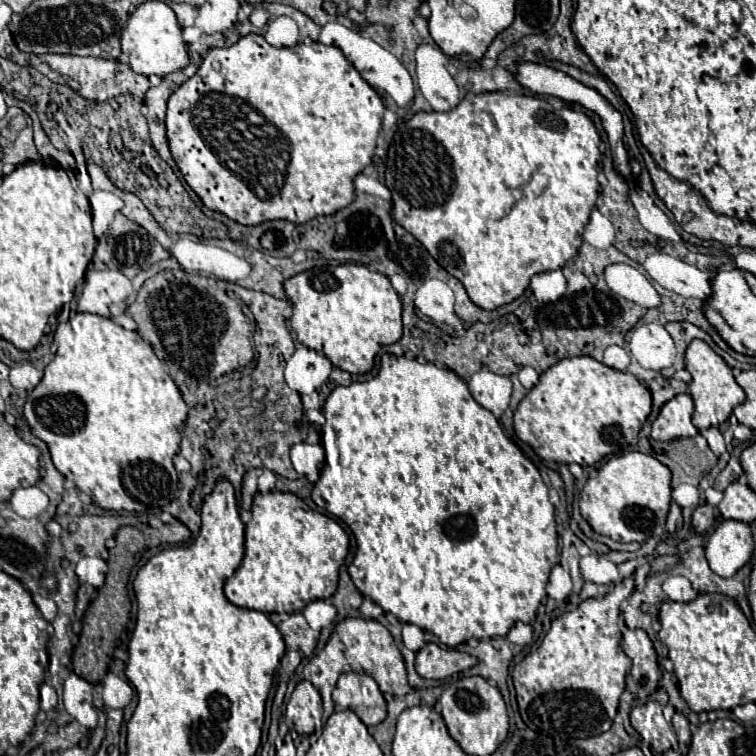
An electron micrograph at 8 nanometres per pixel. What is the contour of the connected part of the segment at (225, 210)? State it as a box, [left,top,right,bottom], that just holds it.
[167,35,385,225]

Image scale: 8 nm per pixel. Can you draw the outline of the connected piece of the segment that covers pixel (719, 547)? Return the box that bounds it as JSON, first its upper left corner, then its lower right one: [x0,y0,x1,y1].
[705,519,751,577]

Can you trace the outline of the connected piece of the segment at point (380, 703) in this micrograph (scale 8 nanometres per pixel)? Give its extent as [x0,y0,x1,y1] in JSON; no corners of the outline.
[333,673,387,727]

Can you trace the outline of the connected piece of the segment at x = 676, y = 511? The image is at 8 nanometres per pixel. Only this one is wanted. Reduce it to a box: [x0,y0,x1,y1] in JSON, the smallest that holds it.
[667,501,683,533]

